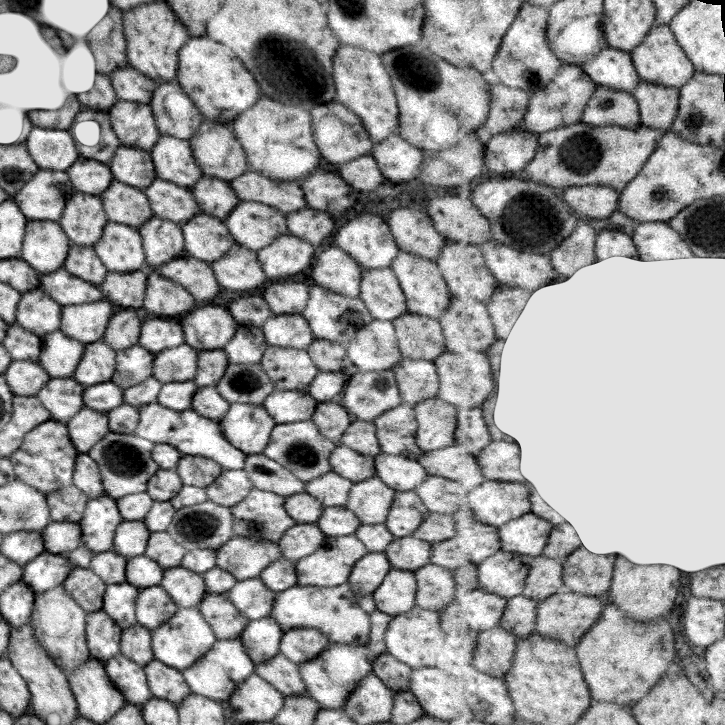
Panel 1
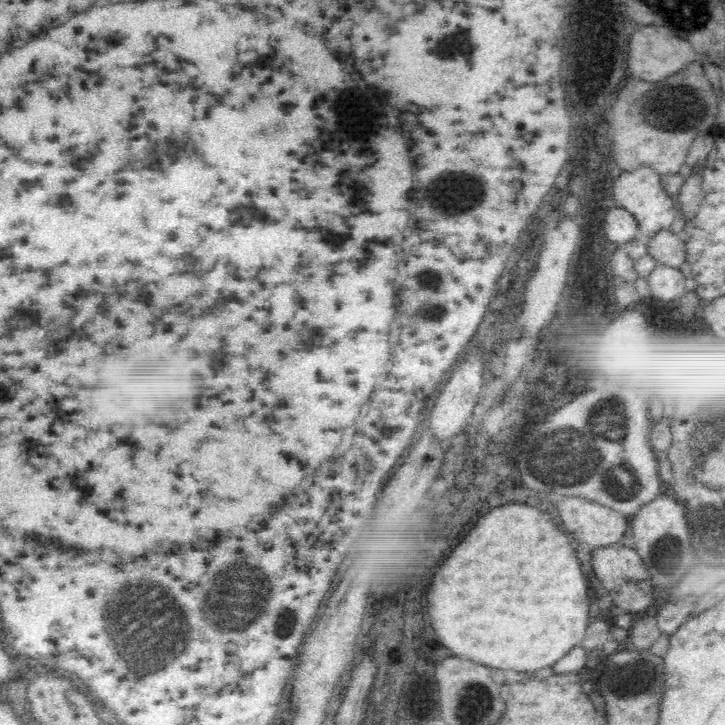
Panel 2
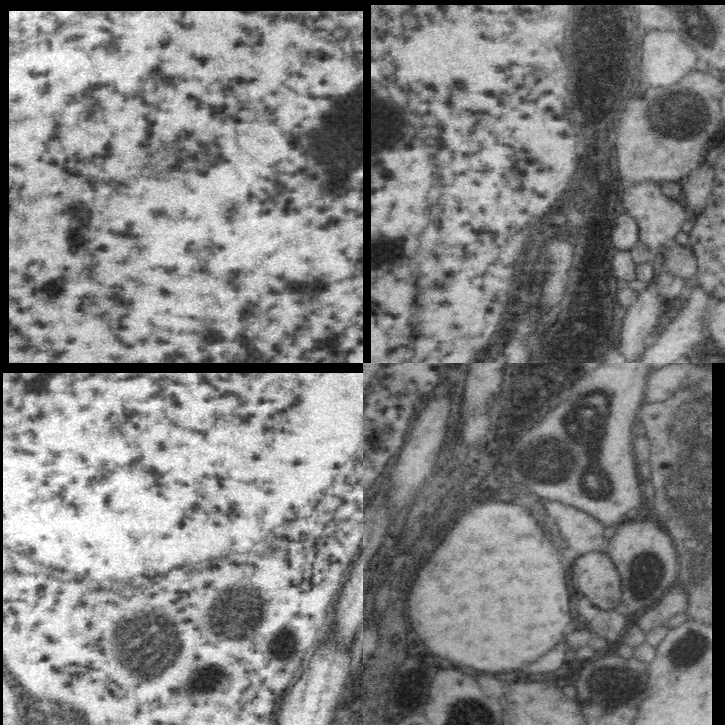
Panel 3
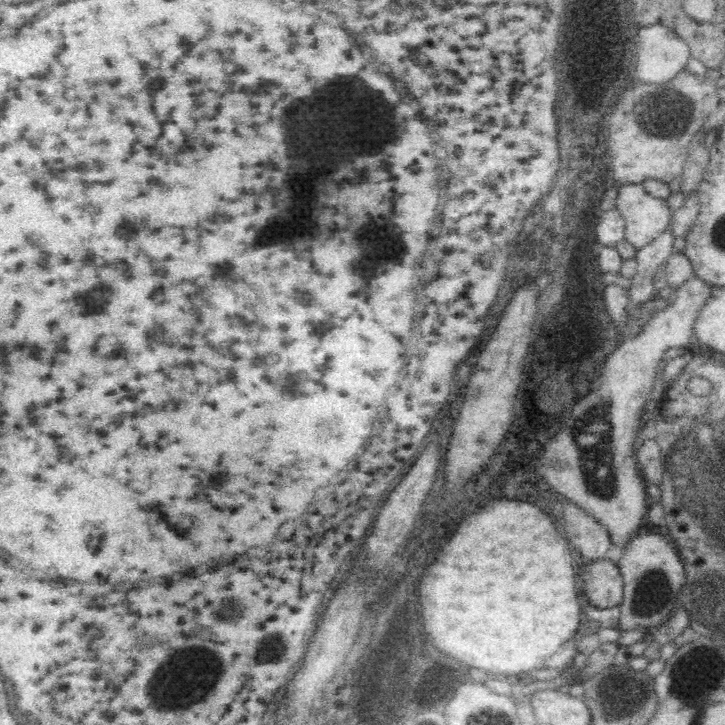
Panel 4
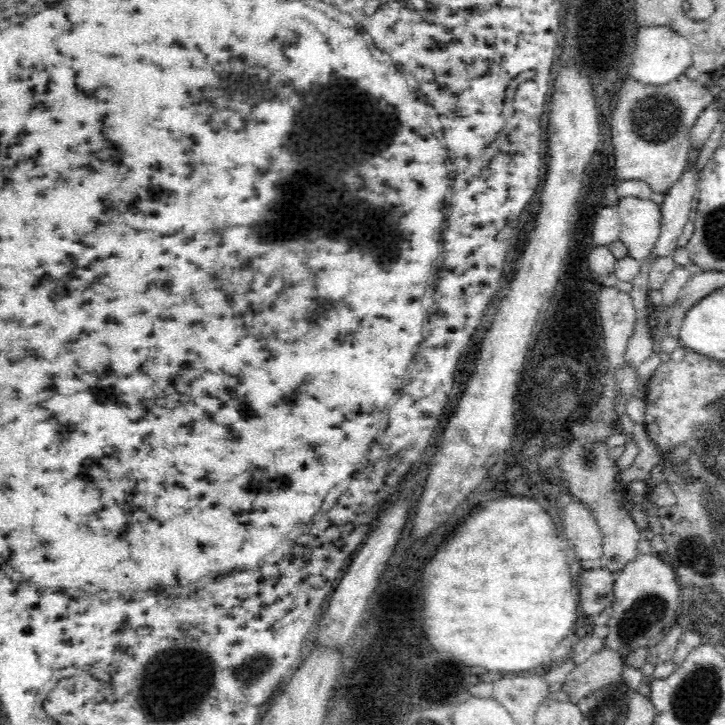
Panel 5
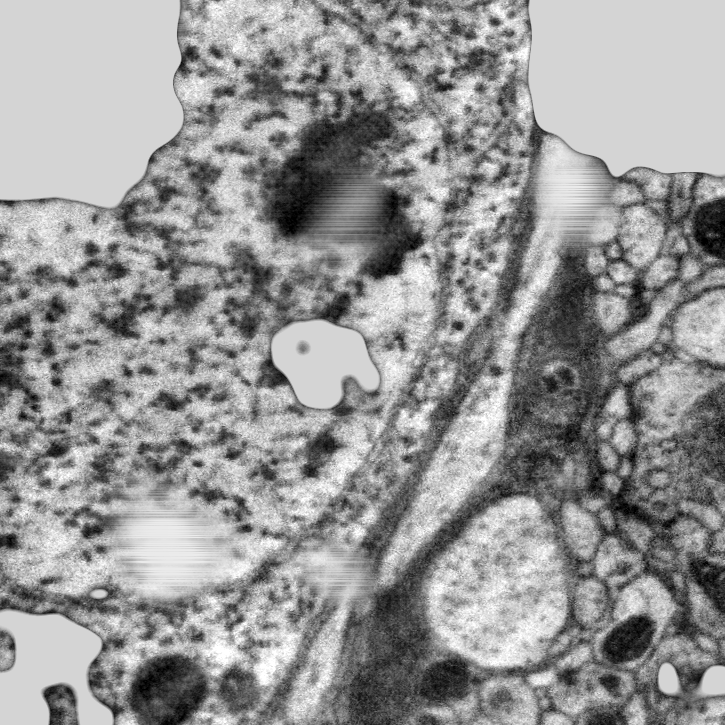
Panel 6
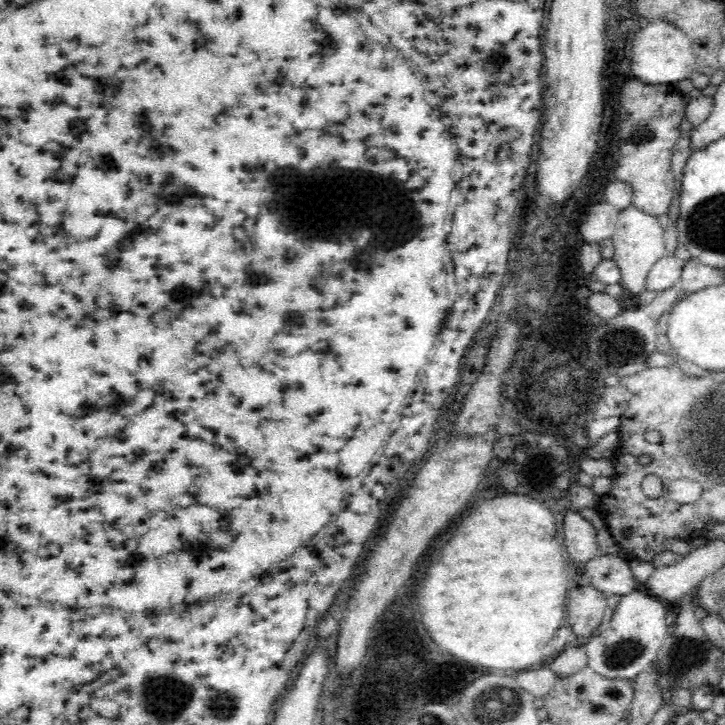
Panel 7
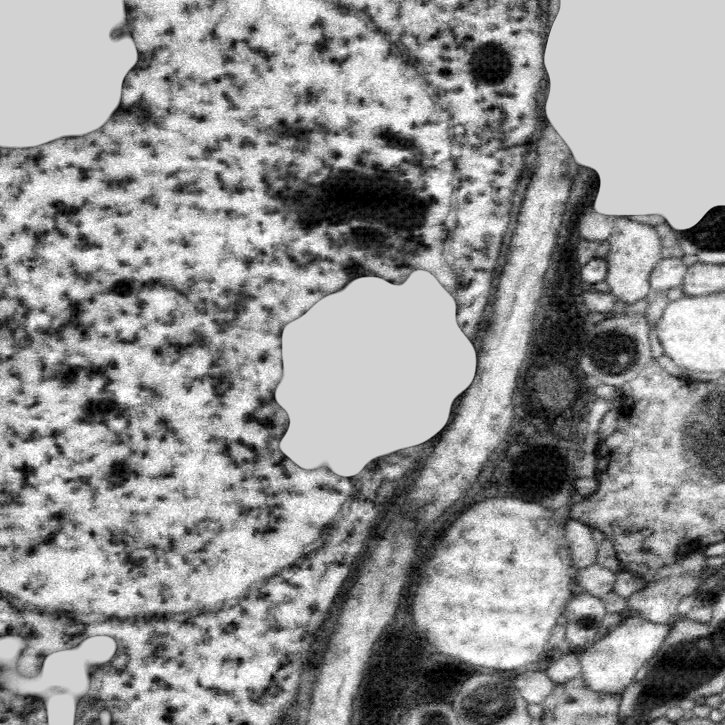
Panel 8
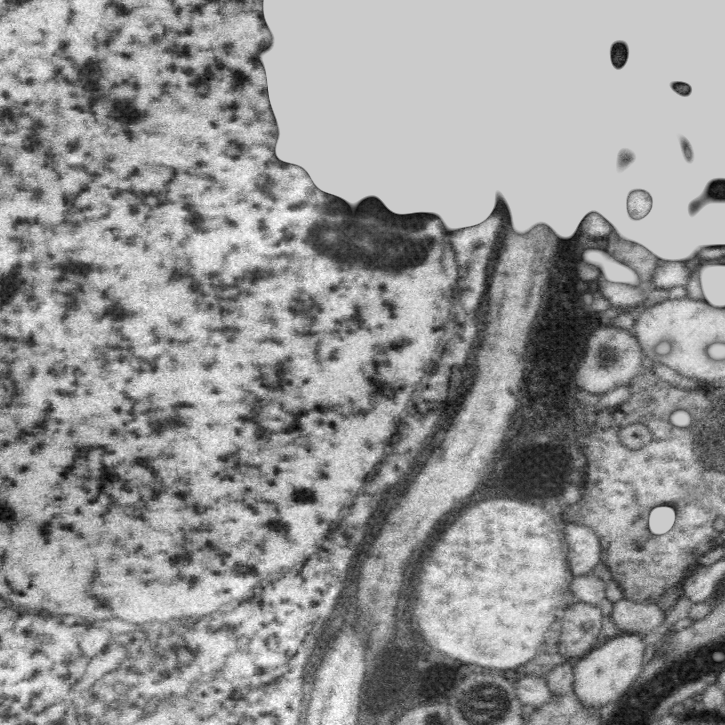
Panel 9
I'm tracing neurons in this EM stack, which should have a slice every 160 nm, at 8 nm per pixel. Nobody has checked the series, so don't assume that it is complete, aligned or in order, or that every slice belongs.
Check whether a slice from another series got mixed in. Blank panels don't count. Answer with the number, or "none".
1

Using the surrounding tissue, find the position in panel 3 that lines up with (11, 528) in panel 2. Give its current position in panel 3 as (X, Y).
(14, 538)

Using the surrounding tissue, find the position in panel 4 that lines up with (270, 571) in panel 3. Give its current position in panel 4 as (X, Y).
(267, 561)

